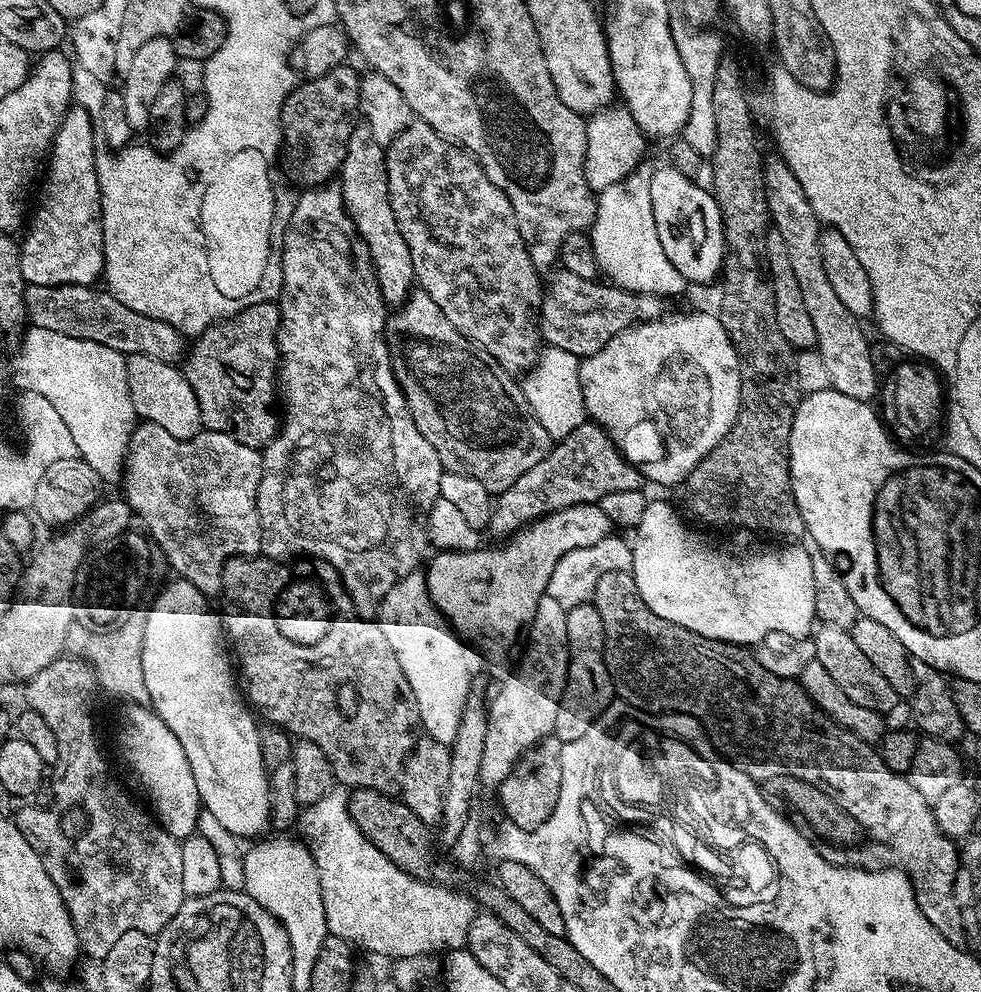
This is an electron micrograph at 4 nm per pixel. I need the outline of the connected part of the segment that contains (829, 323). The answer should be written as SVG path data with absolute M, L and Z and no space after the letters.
M765 159L763 166L764 193L768 203L770 224L775 232L782 234L782 242L786 242L786 254L790 254L794 275L798 278L799 288L802 289L802 299L806 301L806 311L814 321L815 350L826 364L831 387L838 390L838 394L846 394L846 398L865 402L875 401L878 396L878 385L870 340L864 337L864 332L860 329L861 321L854 314L850 314L850 310L846 310L845 304L839 300L836 291L830 287L830 281L826 278L820 249L822 225L810 206L810 198L806 198L802 182L794 178L794 170L790 170L785 160Z

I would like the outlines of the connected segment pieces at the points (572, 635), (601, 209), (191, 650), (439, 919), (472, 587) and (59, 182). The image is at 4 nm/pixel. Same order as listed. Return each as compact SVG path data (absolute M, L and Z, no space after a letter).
M589 602L568 609L566 642L568 643L568 677L564 693L558 702L558 715L554 717L552 727L552 736L561 745L574 742L574 738L582 738L582 734L590 730L592 723L614 700L612 679L604 661L602 614L598 614L595 604Z
M641 162L622 182L614 182L614 186L606 186L604 192L599 193L596 202L596 218L592 221L590 235L597 265L608 271L607 279L611 283L630 290L631 292L649 292L655 296L671 298L680 296L686 288L686 281L678 270L674 270L674 262L666 258L666 250L662 250L662 242L658 242L658 230L654 226L654 210L650 206L650 178L653 165Z
M179 578L173 581L157 594L152 609L144 616L146 634L142 638L142 674L146 678L148 704L152 711L159 714L162 722L174 730L178 742L182 742L186 762L190 762L194 782L198 782L203 811L214 814L214 818L218 818L218 823L226 826L230 834L241 838L259 837L259 832L270 822L270 794L269 769L262 762L262 750L258 746L260 728L256 724L257 717L238 687L234 664L222 635L221 617L208 609L209 601L192 583Z
M333 786L326 795L318 798L318 802L307 805L298 817L298 828L304 831L302 839L314 858L314 866L318 866L328 935L347 940L357 949L365 948L368 952L391 958L431 957L432 952L463 949L468 943L468 927L478 914L473 897L463 896L456 888L416 880L394 866L394 862L390 862L390 858L386 858L378 846L370 843L358 826L354 826L354 818L350 818L348 809L348 793L349 789L343 786Z
M575 504L552 512L548 516L542 516L539 520L533 520L528 527L507 537L501 543L504 544L501 548L481 546L473 552L437 551L432 565L426 568L428 597L432 599L432 605L439 610L457 636L461 638L480 636L476 644L484 651L484 660L488 663L489 674L496 679L496 682L503 681L504 677L512 674L512 669L516 667L520 659L528 628L532 625L534 610L538 610L538 602L545 595L555 564L568 551L600 543L607 536L613 535L613 532L612 520L606 514L602 514L600 507L591 504Z
M69 107L46 160L48 181L44 184L44 193L40 201L39 196L35 201L30 223L22 236L20 253L25 285L95 285L103 277L104 231L100 183L96 173L96 140L98 144L98 128L90 114L80 107Z

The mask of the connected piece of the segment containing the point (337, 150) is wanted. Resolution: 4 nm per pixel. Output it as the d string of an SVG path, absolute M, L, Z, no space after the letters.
M345 62L339 64L334 70L330 70L326 74L322 74L318 78L313 80L305 79L303 82L297 83L296 87L292 89L292 93L286 98L286 102L282 106L282 114L280 115L280 135L282 137L283 152L282 160L288 163L288 176L296 184L301 184L301 189L311 190L313 188L318 188L329 183L328 180L339 173L342 162L346 158L346 142L350 142L350 134L354 130L354 126L358 122L358 113L360 110L360 77L361 73L359 71L355 72L351 68L351 63Z

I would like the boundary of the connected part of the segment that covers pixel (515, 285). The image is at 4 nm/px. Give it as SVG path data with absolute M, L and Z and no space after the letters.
M419 118L413 119L412 123L407 124L386 145L384 157L386 158L390 206L394 210L394 218L398 222L398 230L402 230L402 238L406 238L406 246L412 255L412 265L416 271L415 283L426 294L430 294L430 298L434 298L434 302L438 302L438 310L442 310L442 314L446 314L446 318L450 318L452 325L466 339L473 340L478 347L486 350L489 358L494 362L498 362L506 371L520 374L531 368L535 364L537 355L542 348L536 317L542 299L542 280L540 284L541 273L530 258L527 243L520 233L520 223L516 221L516 215L510 206L510 198L506 198L506 194L502 190L498 190L498 186L494 186L494 182L490 182L490 178L486 178L483 166L465 148L460 147L459 144L452 143L451 140L447 140L442 134L438 134L438 130L434 130L425 120Z

